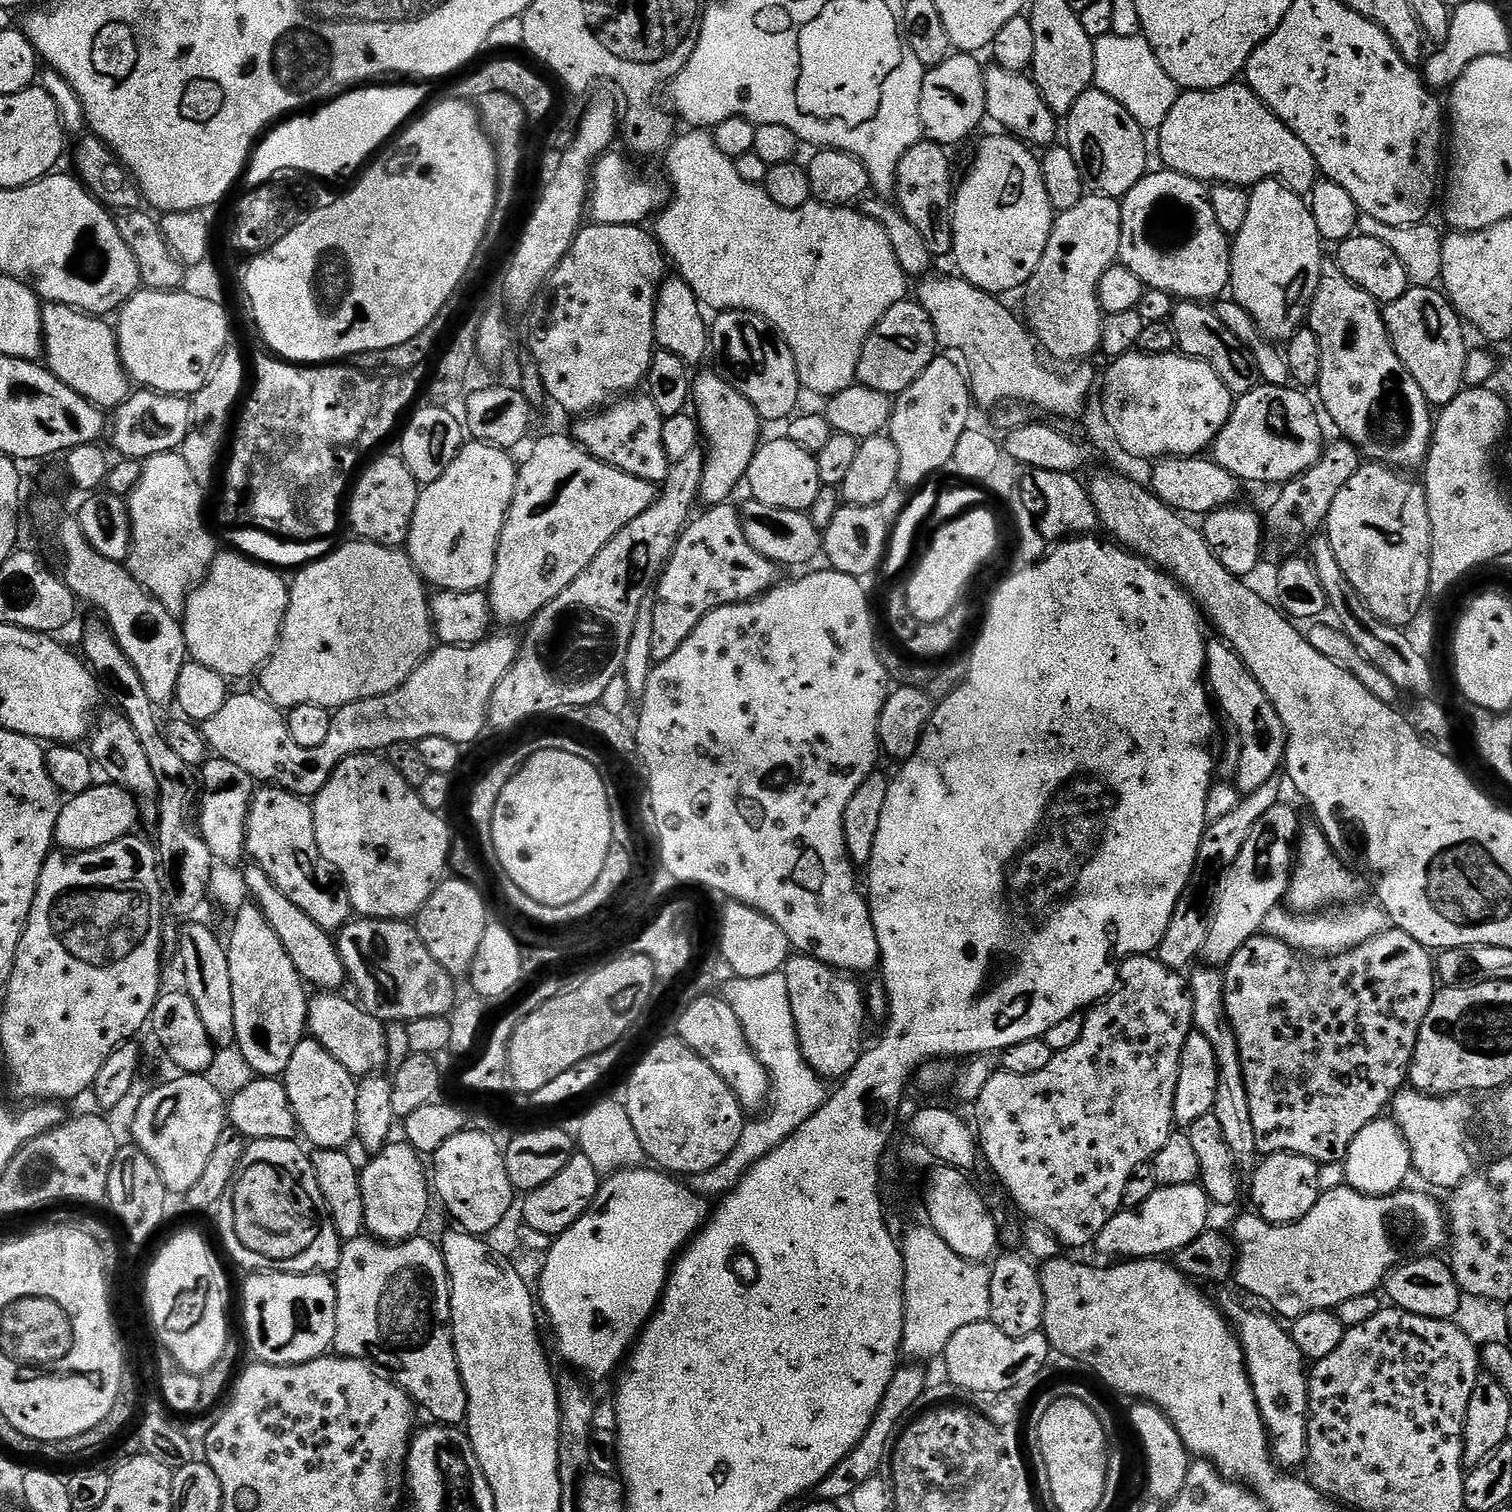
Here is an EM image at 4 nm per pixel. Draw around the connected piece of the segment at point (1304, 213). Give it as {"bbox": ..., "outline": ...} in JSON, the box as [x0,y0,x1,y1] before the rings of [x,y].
{"bbox":[1230,180,1325,342],"outline":[[[1263,180],[1250,192],[1250,214],[1246,214],[1246,226],[1231,241],[1232,279],[1230,296],[1254,318],[1257,328],[1269,341],[1286,342],[1308,319],[1308,309],[1320,285],[1325,271],[1322,241],[1318,226],[1314,226],[1314,214],[1309,201],[1301,193],[1292,192],[1279,180]]]}

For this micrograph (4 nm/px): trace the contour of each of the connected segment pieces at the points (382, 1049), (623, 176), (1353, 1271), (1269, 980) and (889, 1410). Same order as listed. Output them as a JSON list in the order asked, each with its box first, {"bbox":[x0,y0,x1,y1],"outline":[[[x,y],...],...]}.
[{"bbox":[308,990,388,1078],"outline":[[[324,990],[309,999],[308,1032],[311,1039],[318,1041],[330,1054],[330,1058],[336,1059],[337,1062],[342,1062],[342,1066],[346,1066],[346,1070],[350,1070],[352,1076],[363,1078],[379,1073],[383,1069],[380,1067],[388,1060],[388,1036],[384,1033],[384,1028],[386,1028],[385,1021],[374,1018],[370,1013],[364,1011],[355,999],[347,1000],[346,997],[340,995],[344,994]]]},{"bbox":[588,150,670,226],"outline":[[[609,150],[593,165],[588,207],[588,214],[593,223],[640,226],[645,223],[647,216],[655,217],[670,199],[669,189],[665,185],[663,188],[658,181],[632,172],[632,164],[627,160],[629,157],[624,156],[619,156],[616,150]]]},{"bbox":[1230,1186,1446,1322],"outline":[[[1345,1186],[1342,1188],[1335,1188],[1329,1192],[1321,1192],[1318,1202],[1314,1202],[1314,1207],[1310,1210],[1310,1214],[1306,1214],[1302,1219],[1293,1224],[1271,1224],[1255,1214],[1238,1217],[1236,1225],[1230,1229],[1236,1245],[1234,1284],[1237,1284],[1240,1288],[1245,1288],[1250,1295],[1257,1296],[1260,1300],[1265,1300],[1265,1302],[1269,1304],[1267,1307],[1271,1309],[1277,1317],[1283,1318],[1288,1322],[1297,1320],[1300,1316],[1305,1316],[1311,1312],[1317,1312],[1318,1310],[1334,1310],[1342,1302],[1346,1302],[1346,1298],[1358,1298],[1358,1294],[1375,1293],[1377,1289],[1383,1285],[1388,1273],[1391,1272],[1393,1268],[1409,1260],[1419,1260],[1421,1256],[1430,1256],[1439,1253],[1439,1248],[1441,1251],[1446,1244],[1446,1212],[1442,1207],[1441,1201],[1439,1204],[1434,1197],[1427,1196],[1424,1192],[1408,1191],[1409,1190],[1391,1192],[1388,1196],[1367,1196],[1358,1190]]]},{"bbox":[1223,927,1438,1166],"outline":[[[1389,927],[1379,932],[1374,938],[1359,944],[1349,952],[1337,952],[1327,958],[1309,958],[1305,953],[1297,952],[1286,942],[1277,940],[1275,936],[1261,934],[1250,938],[1238,954],[1223,969],[1224,1005],[1230,1026],[1234,1030],[1234,1038],[1238,1040],[1238,1058],[1242,1062],[1242,1078],[1246,1082],[1246,1094],[1250,1098],[1250,1119],[1254,1125],[1254,1142],[1257,1153],[1269,1156],[1275,1152],[1302,1154],[1321,1166],[1336,1166],[1344,1161],[1350,1150],[1350,1142],[1358,1138],[1358,1130],[1371,1120],[1381,1119],[1380,1112],[1391,1105],[1396,1093],[1405,1087],[1408,1080],[1408,1067],[1412,1064],[1414,1050],[1418,1046],[1418,1034],[1422,1030],[1422,1022],[1426,1014],[1430,1014],[1430,1006],[1438,991],[1438,977],[1434,956],[1410,934],[1401,928]]]},{"bbox":[815,1366,930,1501],"outline":[[[905,1366],[897,1367],[896,1376],[890,1378],[890,1386],[886,1390],[886,1394],[874,1414],[874,1422],[868,1427],[868,1432],[862,1438],[862,1442],[858,1442],[858,1446],[854,1446],[854,1450],[850,1450],[847,1458],[842,1461],[833,1472],[826,1474],[826,1478],[822,1478],[820,1485],[815,1488],[815,1495],[820,1495],[817,1497],[819,1497],[821,1501],[847,1501],[854,1494],[854,1490],[858,1490],[858,1486],[862,1486],[862,1482],[870,1482],[877,1473],[879,1473],[876,1471],[883,1466],[884,1455],[886,1455],[887,1452],[889,1455],[890,1441],[895,1437],[896,1430],[900,1426],[901,1418],[912,1409],[914,1402],[918,1402],[918,1398],[930,1384],[927,1374],[920,1369],[923,1367],[904,1367]]]}]

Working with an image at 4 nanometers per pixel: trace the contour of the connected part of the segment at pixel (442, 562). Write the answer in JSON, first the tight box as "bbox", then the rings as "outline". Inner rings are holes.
{"bbox":[406,442,518,592],"outline":[[[479,442],[465,443],[460,449],[460,453],[454,458],[454,462],[450,462],[450,466],[446,466],[446,474],[442,474],[442,478],[438,478],[438,482],[427,485],[421,491],[416,509],[414,510],[414,518],[412,525],[408,531],[408,542],[406,551],[416,571],[420,573],[420,577],[425,580],[433,589],[443,590],[445,592],[478,592],[487,589],[488,584],[492,581],[494,574],[494,562],[496,561],[496,551],[498,550],[498,542],[504,520],[508,516],[508,511],[512,505],[512,499],[516,493],[516,474],[518,471],[517,461],[512,461],[507,451],[503,448],[496,448],[492,444],[482,444]]]}

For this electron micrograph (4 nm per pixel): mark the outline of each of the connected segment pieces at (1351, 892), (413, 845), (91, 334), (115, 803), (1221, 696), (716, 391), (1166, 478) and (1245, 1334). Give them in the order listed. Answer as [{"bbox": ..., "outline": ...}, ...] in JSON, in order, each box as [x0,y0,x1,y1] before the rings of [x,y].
[{"bbox":[1286,826,1359,914],"outline":[[[1318,826],[1311,827],[1305,827],[1301,831],[1294,848],[1292,881],[1286,897],[1287,907],[1297,914],[1320,914],[1333,906],[1348,906],[1359,901],[1359,882],[1352,877],[1351,870],[1336,857],[1337,849],[1324,837],[1323,830]]]},{"bbox":[311,754,450,921],"outline":[[[376,754],[346,757],[330,774],[326,786],[322,786],[322,790],[311,801],[311,806],[314,814],[314,834],[318,838],[318,850],[322,850],[322,858],[326,858],[326,862],[330,862],[333,868],[340,873],[340,878],[344,881],[344,888],[352,903],[352,911],[357,917],[370,920],[407,921],[409,918],[415,917],[423,904],[430,898],[430,894],[434,894],[434,890],[445,879],[446,869],[449,867],[448,854],[450,851],[448,824],[443,820],[445,817],[439,812],[426,810],[419,791],[410,787],[406,778],[402,778],[402,774],[398,774],[398,770],[394,770],[394,766],[390,766],[387,759]]]},{"bbox":[43,304,130,410],"outline":[[[65,304],[43,305],[46,367],[70,390],[82,394],[101,410],[115,410],[130,395],[130,381],[120,360],[116,330],[107,319],[82,312]]]},{"bbox":[54,782,138,854],"outline":[[[111,782],[93,783],[82,794],[65,799],[58,814],[58,826],[54,837],[65,853],[75,854],[98,850],[115,840],[129,835],[138,824],[138,801],[125,788]]]},{"bbox":[1206,638,1288,794],"outline":[[[1219,638],[1209,639],[1206,662],[1206,682],[1211,695],[1218,708],[1220,703],[1225,718],[1236,727],[1236,736],[1240,739],[1240,757],[1236,760],[1236,788],[1240,794],[1253,792],[1258,790],[1258,786],[1266,786],[1266,782],[1277,779],[1281,771],[1284,747],[1288,741],[1282,726],[1282,718],[1278,718],[1278,710],[1270,706],[1266,690],[1258,686],[1254,674],[1250,674],[1242,658],[1229,644]]]},{"bbox":[690,371,762,506],"outline":[[[711,371],[693,379],[690,393],[690,404],[693,409],[696,407],[696,423],[700,425],[700,435],[706,445],[699,499],[708,506],[725,503],[728,495],[739,484],[741,487],[745,483],[750,462],[762,443],[762,421],[754,406],[750,406],[748,399],[738,394],[738,390],[734,390],[734,386],[730,386],[719,371]]]},{"bbox":[1150,456,1238,518],"outline":[[[1170,456],[1161,458],[1151,465],[1152,481],[1150,487],[1161,502],[1175,508],[1181,514],[1193,512],[1197,518],[1203,518],[1208,513],[1227,508],[1236,496],[1238,481],[1222,466],[1218,466],[1211,458],[1185,458]]]},{"bbox":[1234,1312,1308,1470],"outline":[[[1264,1312],[1242,1313],[1240,1321],[1235,1321],[1234,1328],[1240,1337],[1244,1365],[1248,1368],[1248,1377],[1252,1383],[1254,1398],[1258,1402],[1258,1410],[1268,1428],[1275,1459],[1285,1469],[1296,1470],[1299,1464],[1301,1467],[1308,1459],[1306,1361],[1302,1350],[1298,1350],[1291,1331],[1275,1315]]]}]

